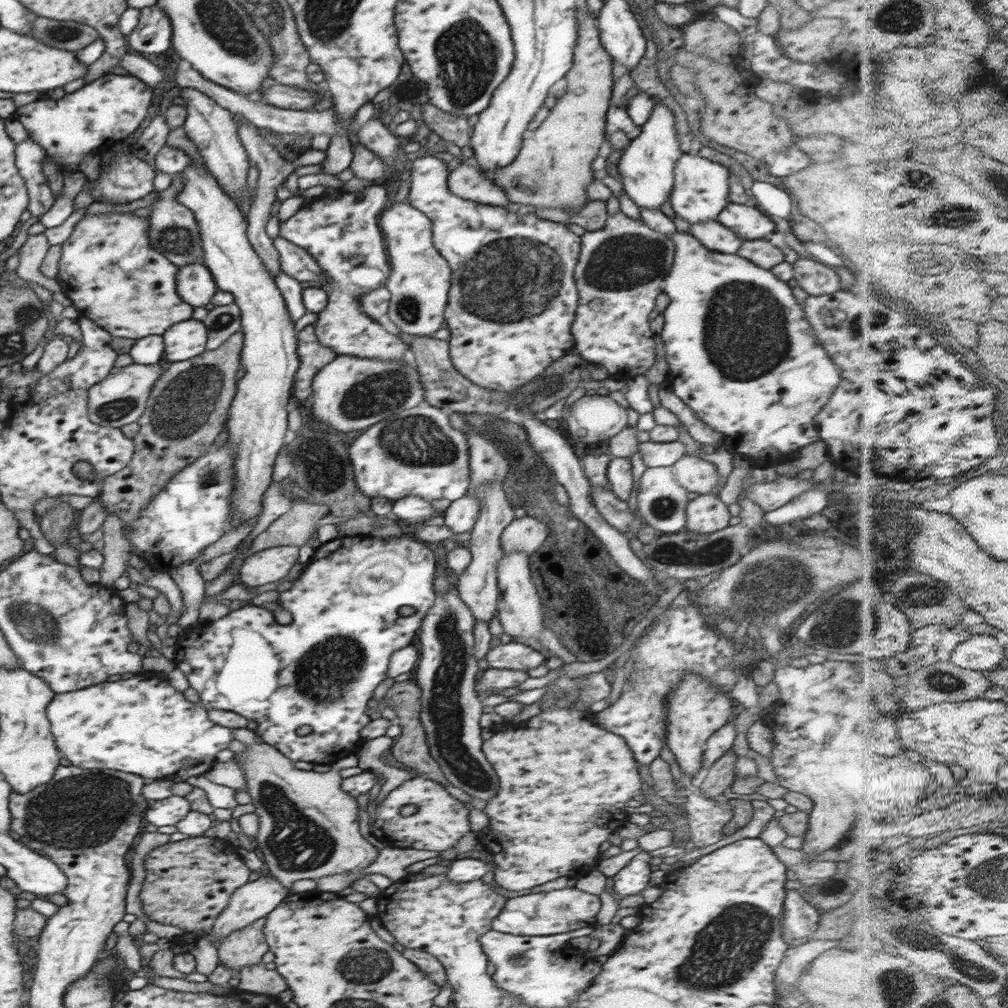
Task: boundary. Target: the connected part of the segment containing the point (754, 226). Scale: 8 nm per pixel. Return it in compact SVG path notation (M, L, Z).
M728 203L717 221L735 232L742 240L758 240L774 232L774 222L758 212L752 204Z

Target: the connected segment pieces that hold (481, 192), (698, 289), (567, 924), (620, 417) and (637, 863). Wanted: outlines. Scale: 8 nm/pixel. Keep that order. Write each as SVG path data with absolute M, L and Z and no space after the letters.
M463 161L455 170L449 171L447 185L452 194L463 200L492 206L510 203L506 190L498 186L492 177L481 172L473 162Z
M676 231L670 237L675 244L675 255L670 272L661 285L663 292L669 296L669 305L662 314L665 318L665 323L660 336L665 344L665 357L666 362L669 364L669 375L666 380L672 390L679 395L682 402L688 405L703 423L716 432L734 438L738 451L745 451L745 455L748 458L758 460L759 458L763 459L764 456L771 456L773 453L787 454L818 441L818 434L816 434L818 430L812 424L812 420L820 412L820 408L828 402L830 394L838 388L838 384L840 384L840 370L836 370L836 366L832 364L832 360L828 358L828 354L820 346L820 342L816 340L809 322L806 322L807 318L803 311L803 305L796 303L796 299L792 295L792 288L790 288L787 282L780 280L775 274L772 274L770 269L762 270L763 267L750 262L747 258L742 258L738 254L724 254L708 250L690 233Z
M575 887L538 892L510 898L502 911L492 921L491 928L500 933L508 933L518 937L549 936L564 934L586 927L596 926L596 915L601 909L599 896L580 891Z
M584 396L570 406L570 411L566 414L566 420L562 421L560 428L566 430L568 436L574 440L580 440L582 444L596 446L597 443L612 438L627 427L627 409L622 408L610 396Z
M642 851L614 876L614 891L621 898L641 893L649 886L651 857L649 852Z

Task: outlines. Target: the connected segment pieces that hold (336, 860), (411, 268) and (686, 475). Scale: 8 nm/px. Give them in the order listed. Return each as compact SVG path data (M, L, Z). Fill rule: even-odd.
M240 727L232 734L245 744L245 749L235 754L235 760L244 771L251 803L259 818L255 839L264 856L265 873L290 886L298 880L317 881L327 875L360 874L364 868L374 865L379 850L360 833L356 798L341 787L343 778L339 772L356 767L356 755L340 758L328 772L318 773L294 767L294 762L276 747L266 744L257 731Z
M394 201L383 210L378 223L385 238L392 272L385 284L391 294L388 316L402 334L428 337L429 334L434 334L440 330L440 326L444 324L452 272L449 262L433 245L433 222L408 201Z
M685 455L671 468L676 480L686 490L698 492L700 495L710 494L720 480L720 475L714 464L694 456Z

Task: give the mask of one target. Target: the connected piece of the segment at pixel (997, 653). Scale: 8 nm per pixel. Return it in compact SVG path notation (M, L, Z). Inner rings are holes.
M988 634L972 635L953 654L952 660L962 668L975 671L995 670L1006 656L1004 646L996 636Z

